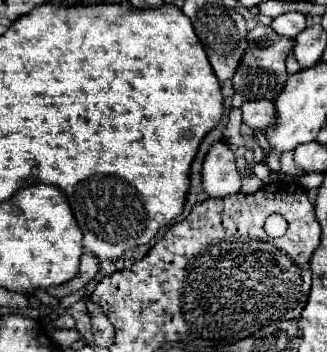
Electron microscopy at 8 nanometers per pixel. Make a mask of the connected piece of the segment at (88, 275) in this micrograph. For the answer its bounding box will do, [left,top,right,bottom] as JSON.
[47,253,99,297]

